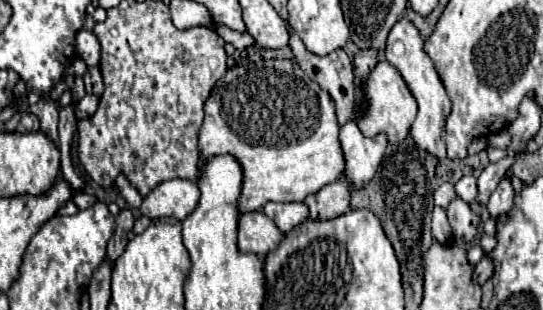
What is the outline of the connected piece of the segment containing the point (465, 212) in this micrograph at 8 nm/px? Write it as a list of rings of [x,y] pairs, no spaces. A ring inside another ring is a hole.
[[[456,198],[446,208],[446,214],[456,238],[464,242],[472,242],[476,238],[478,228],[480,228],[480,216],[478,212],[472,210],[470,204],[466,204],[462,198]]]

